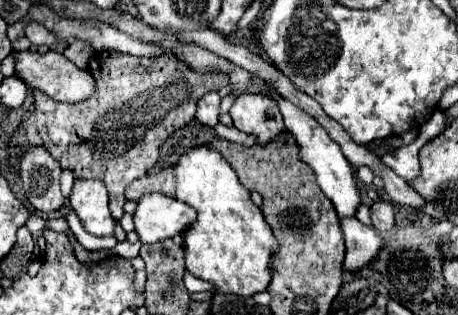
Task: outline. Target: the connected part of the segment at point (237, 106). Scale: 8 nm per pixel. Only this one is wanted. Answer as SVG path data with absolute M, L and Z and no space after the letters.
M242 93L240 97L236 97L230 107L230 117L236 129L254 133L260 145L272 141L280 131L284 131L278 105L260 93Z

